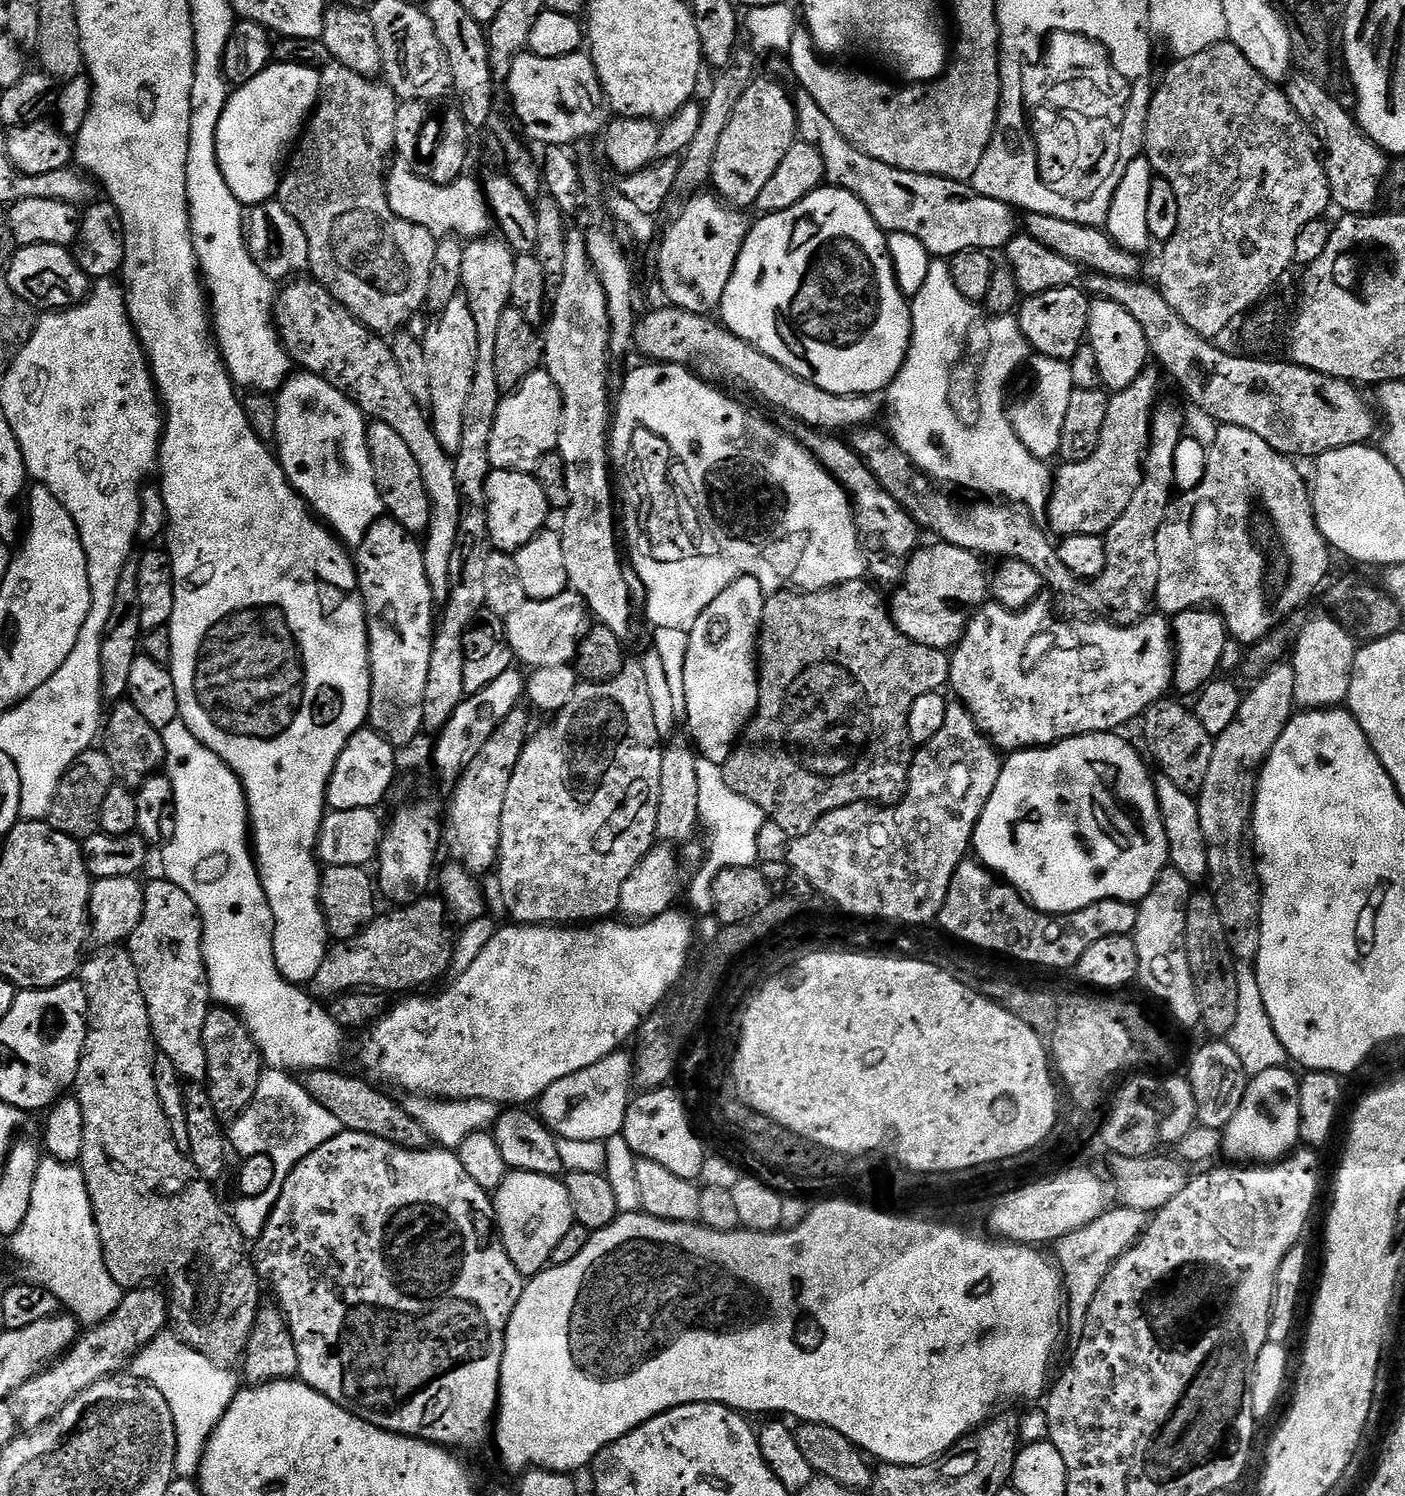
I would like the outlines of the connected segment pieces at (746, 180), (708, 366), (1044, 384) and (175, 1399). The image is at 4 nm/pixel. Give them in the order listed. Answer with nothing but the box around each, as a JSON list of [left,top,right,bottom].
[[711,78,797,210],[635,306,876,434],[1008,354,1073,462],[131,1334,242,1478]]

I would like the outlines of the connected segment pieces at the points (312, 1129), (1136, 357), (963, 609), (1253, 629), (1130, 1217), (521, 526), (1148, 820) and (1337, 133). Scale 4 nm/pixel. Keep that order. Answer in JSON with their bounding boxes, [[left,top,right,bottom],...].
[[163,719,345,1185],[1087,299,1150,393],[890,542,990,652],[1154,424,1334,646],[1055,1206,1149,1341],[486,468,550,554],[972,732,1170,916],[1286,74,1389,215]]

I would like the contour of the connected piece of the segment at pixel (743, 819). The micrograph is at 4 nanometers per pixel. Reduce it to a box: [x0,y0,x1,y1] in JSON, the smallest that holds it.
[686,762,766,912]

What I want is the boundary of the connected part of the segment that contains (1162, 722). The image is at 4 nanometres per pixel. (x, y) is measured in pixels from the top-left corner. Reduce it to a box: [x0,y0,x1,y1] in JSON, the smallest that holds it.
[1142,698,1214,796]

